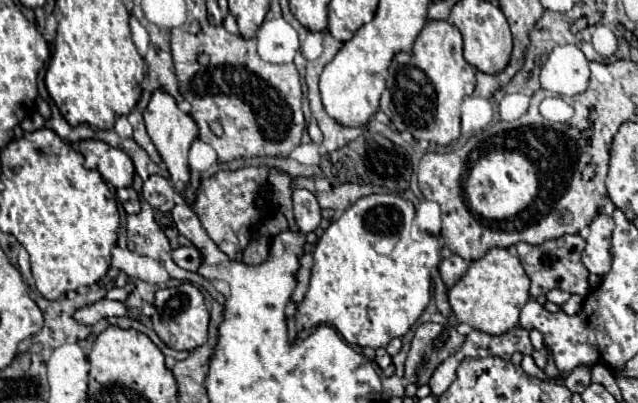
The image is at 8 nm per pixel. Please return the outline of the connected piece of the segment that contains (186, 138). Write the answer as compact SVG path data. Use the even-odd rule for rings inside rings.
M155 91L147 109L145 109L145 125L147 125L147 133L153 141L153 145L157 147L157 151L159 151L159 155L161 155L161 159L169 171L169 179L173 183L179 183L179 181L183 181L183 185L189 183L187 155L189 155L189 147L197 139L195 121L177 107L177 103L171 95L167 95L165 91Z

